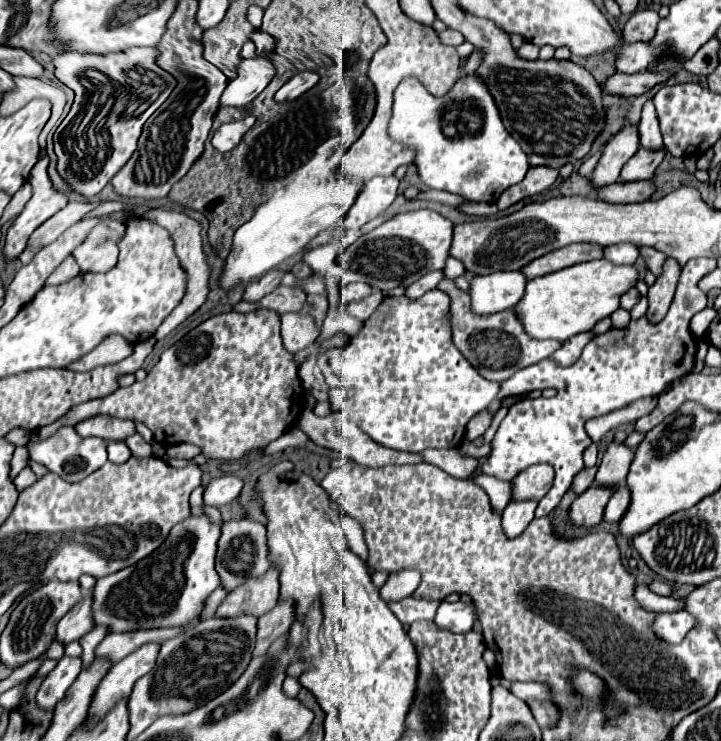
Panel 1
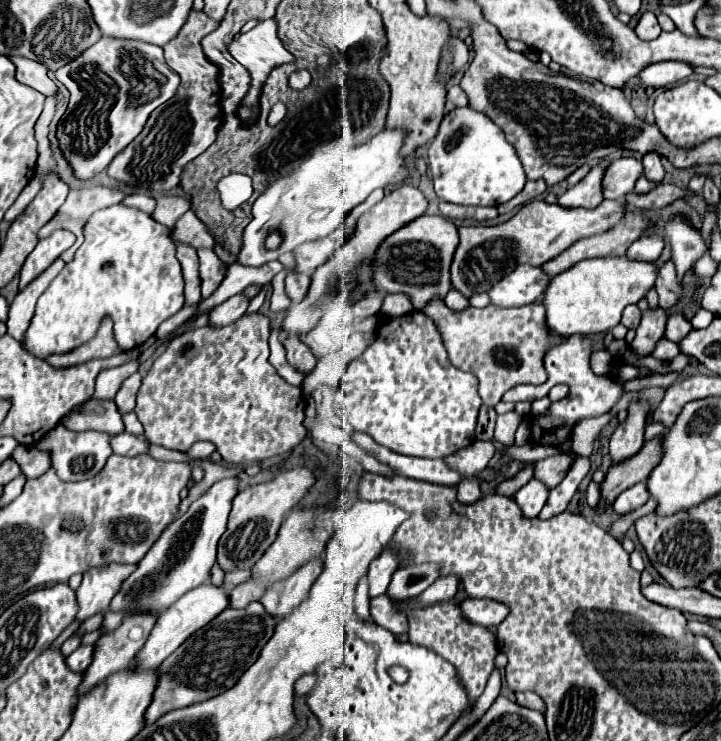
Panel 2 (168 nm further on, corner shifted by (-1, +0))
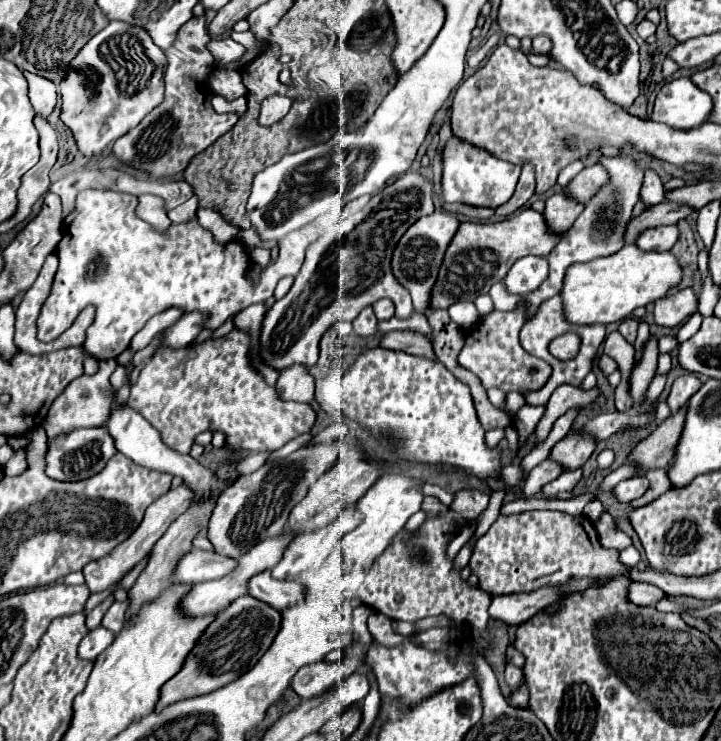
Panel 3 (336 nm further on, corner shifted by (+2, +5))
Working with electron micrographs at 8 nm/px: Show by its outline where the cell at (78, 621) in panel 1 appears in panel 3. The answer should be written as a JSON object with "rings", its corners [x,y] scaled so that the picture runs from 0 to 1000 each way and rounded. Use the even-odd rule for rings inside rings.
{"rings":[[[250,653],[247,659],[239,659],[233,667],[227,667],[225,672],[219,672],[219,677],[211,677],[208,686],[202,688],[202,696],[197,702],[197,707],[191,710],[191,715],[175,729],[169,731],[169,737],[164,737],[161,742],[155,742],[155,748],[139,753],[139,756],[130,756],[125,761],[117,764],[117,780],[119,780],[119,791],[125,796],[125,802],[136,802],[136,799],[144,799],[150,796],[155,788],[161,788],[180,767],[186,767],[214,737],[214,731],[230,718],[230,713],[236,710],[236,704],[241,704],[250,694],[255,694],[261,688],[261,677],[266,672],[266,664]]]}

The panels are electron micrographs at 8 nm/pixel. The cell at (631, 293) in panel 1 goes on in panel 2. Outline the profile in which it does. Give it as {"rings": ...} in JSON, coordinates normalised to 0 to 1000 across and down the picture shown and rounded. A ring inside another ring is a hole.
{"rings":[[[883,412],[867,414],[861,436],[864,436],[870,444],[881,444],[881,441],[886,439],[886,433],[889,433],[889,420],[886,420],[886,414],[883,414]]]}

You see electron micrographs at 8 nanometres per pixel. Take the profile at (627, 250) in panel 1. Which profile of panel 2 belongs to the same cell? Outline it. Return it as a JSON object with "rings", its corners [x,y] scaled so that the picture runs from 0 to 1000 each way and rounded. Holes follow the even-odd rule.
{"rings":[[[914,317],[889,320],[870,336],[870,347],[872,350],[886,350],[886,352],[911,352],[920,333],[922,333],[922,328]]]}

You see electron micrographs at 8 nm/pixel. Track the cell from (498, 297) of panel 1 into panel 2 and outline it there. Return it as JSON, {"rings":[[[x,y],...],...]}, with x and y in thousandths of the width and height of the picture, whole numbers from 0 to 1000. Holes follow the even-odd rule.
{"rings":[[[720,358],[712,368],[681,387],[678,401],[687,414],[723,414],[745,406],[759,390],[764,374],[750,360]]]}

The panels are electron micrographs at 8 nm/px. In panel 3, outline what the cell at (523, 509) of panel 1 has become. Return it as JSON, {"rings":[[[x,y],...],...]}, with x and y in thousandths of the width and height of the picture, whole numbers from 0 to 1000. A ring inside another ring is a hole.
{"rings":[[[757,618],[752,626],[746,626],[743,632],[738,632],[732,640],[730,640],[730,645],[727,645],[727,659],[724,659],[724,664],[727,664],[727,669],[735,675],[735,672],[741,672],[749,661],[752,661],[752,656],[755,653],[760,653],[760,650],[766,650],[768,645],[774,645],[774,640],[779,637],[779,629],[774,629],[768,621],[763,621],[763,618]]]}

